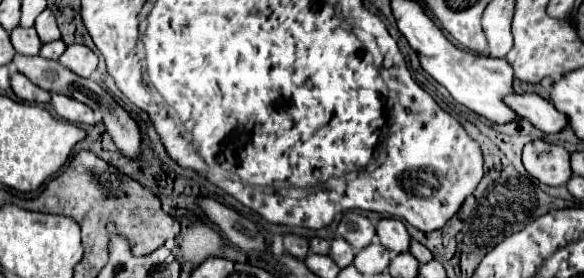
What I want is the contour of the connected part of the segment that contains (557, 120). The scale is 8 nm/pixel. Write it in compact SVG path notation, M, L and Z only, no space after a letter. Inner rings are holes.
M536 93L510 95L506 103L526 121L530 121L536 129L544 133L558 133L568 127L566 115L562 115L548 99L542 99Z

